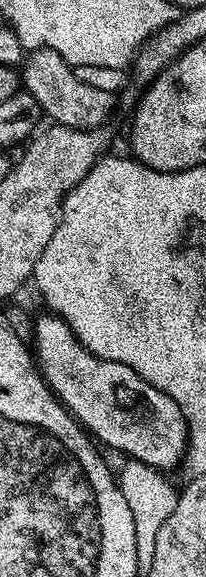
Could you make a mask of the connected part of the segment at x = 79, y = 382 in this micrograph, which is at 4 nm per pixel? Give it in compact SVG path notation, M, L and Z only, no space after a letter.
M43 312L40 318L34 319L33 358L49 389L96 443L119 450L128 459L143 461L160 472L170 472L178 462L180 465L184 461L189 450L189 435L187 421L179 405L165 392L153 388L153 384L137 376L133 368L89 353L58 314Z

